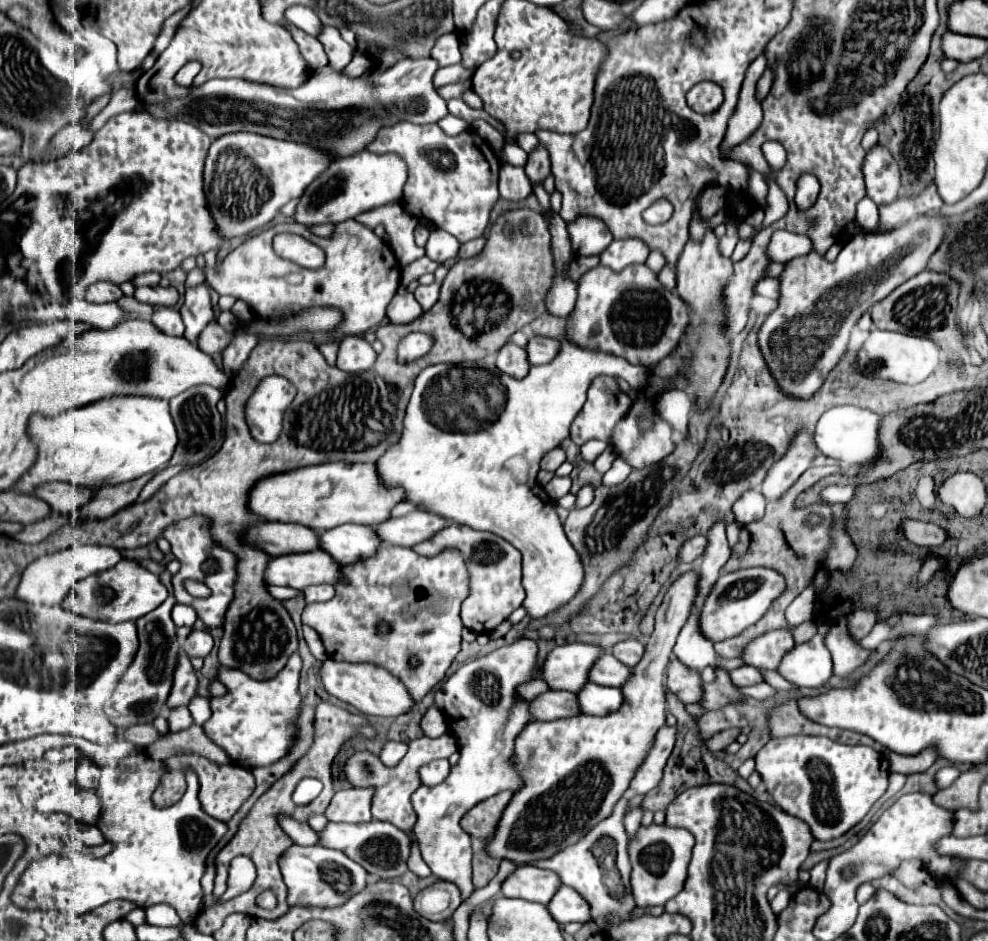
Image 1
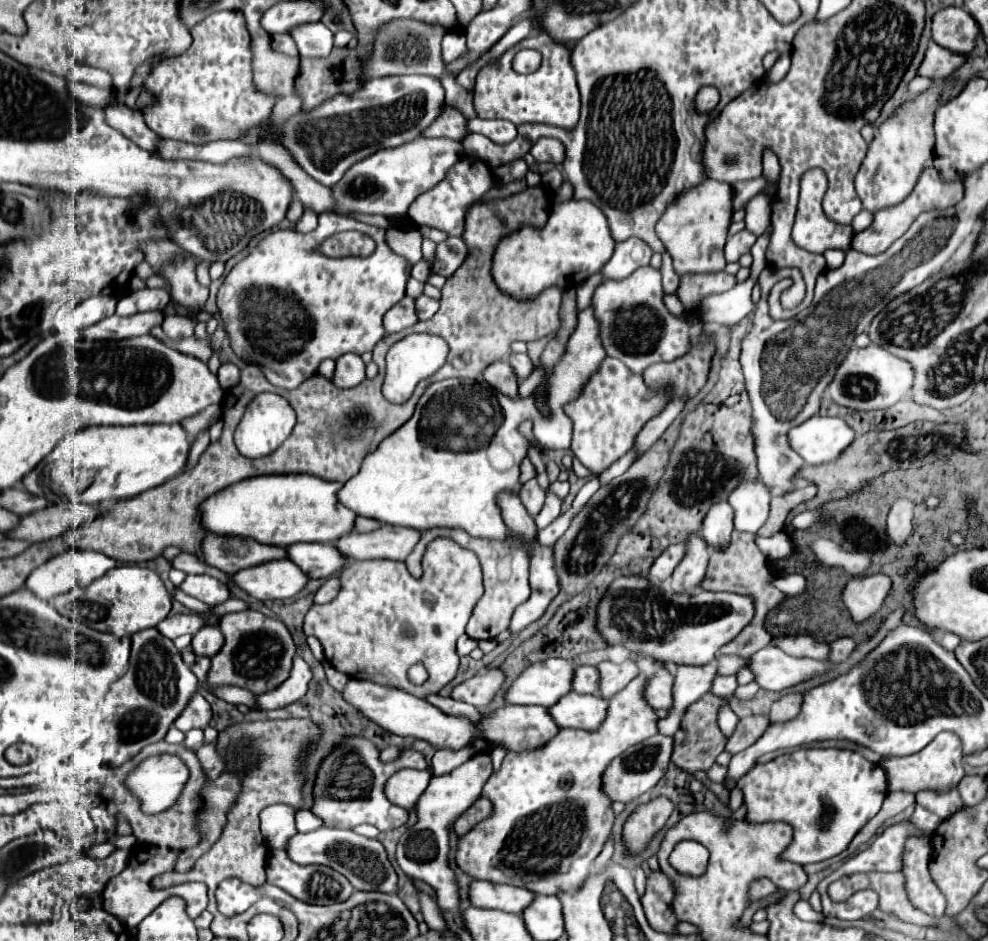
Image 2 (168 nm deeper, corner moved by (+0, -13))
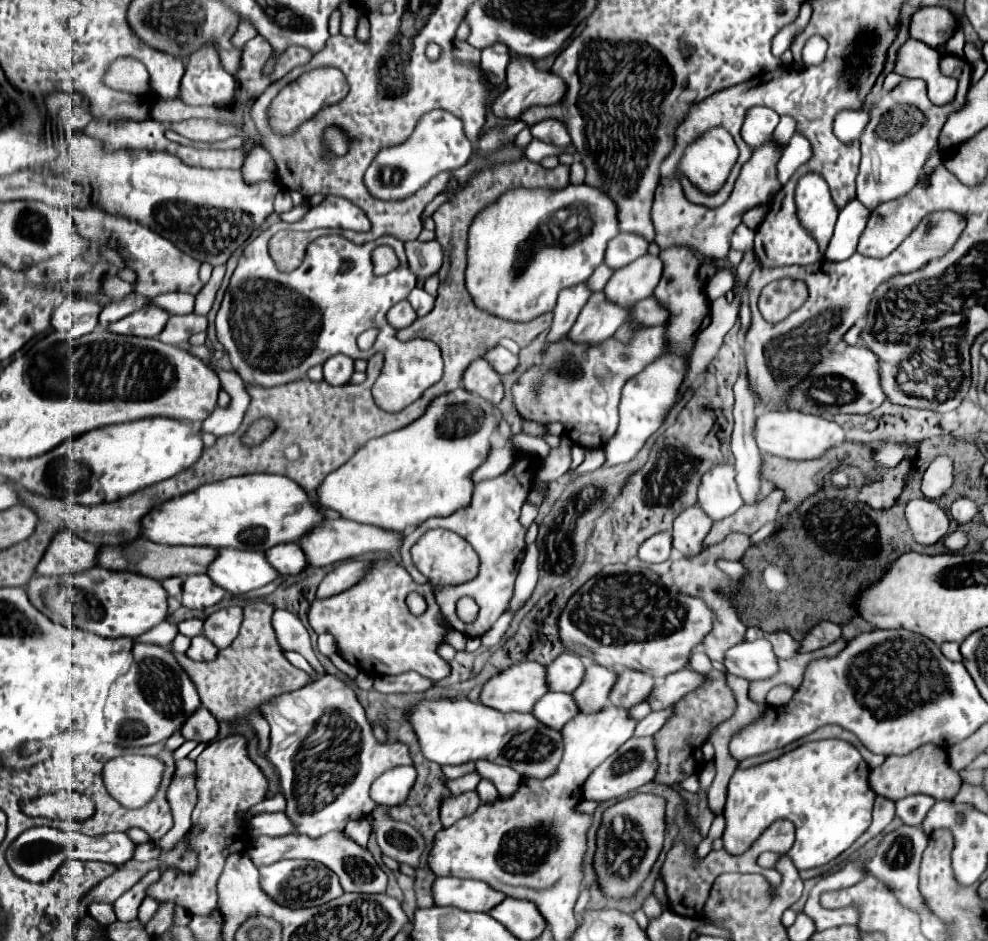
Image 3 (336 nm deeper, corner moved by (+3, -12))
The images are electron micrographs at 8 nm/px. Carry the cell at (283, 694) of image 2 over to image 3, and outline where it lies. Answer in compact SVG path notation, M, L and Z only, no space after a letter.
M285 652L285 656L287 656L287 660L289 660L293 666L297 666L297 668L301 668L303 672L311 674L311 682L315 682L315 680L319 678L319 674L313 670L313 666L311 666L301 654L297 654L297 652Z

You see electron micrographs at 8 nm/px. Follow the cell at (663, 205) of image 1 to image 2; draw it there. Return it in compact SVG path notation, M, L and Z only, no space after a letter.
M704 181L698 187L690 187L688 191L678 193L678 199L674 199L674 203L666 207L656 225L656 235L664 243L666 251L672 255L678 275L722 271L726 267L724 243L732 225L732 199L734 189L730 183Z

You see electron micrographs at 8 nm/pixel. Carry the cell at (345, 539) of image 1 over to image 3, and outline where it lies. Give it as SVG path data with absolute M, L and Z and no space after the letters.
M293 542L273 546L271 550L265 552L265 556L281 574L289 574L289 576L299 576L309 566L307 554L303 552L303 548Z

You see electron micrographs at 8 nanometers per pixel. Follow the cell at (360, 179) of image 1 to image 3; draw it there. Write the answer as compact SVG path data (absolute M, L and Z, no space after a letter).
M433 110L419 120L409 140L405 140L403 144L387 146L379 150L379 154L373 158L371 166L367 168L363 182L373 198L379 198L385 202L401 200L415 194L423 186L427 186L427 182L435 178L437 174L453 172L465 166L465 162L471 158L471 152L473 152L473 146L463 134L461 120L449 112Z

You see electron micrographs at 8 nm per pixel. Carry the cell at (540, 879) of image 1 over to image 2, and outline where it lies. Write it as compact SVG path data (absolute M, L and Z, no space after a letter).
M472 881L468 887L468 899L474 907L480 909L498 909L518 915L520 911L526 909L526 903L534 899L534 893L510 885Z

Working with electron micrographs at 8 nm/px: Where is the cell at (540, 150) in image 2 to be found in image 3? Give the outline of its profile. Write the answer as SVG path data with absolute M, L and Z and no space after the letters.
M543 120L543 122L535 124L531 128L531 134L533 134L533 138L537 138L541 142L547 142L547 144L553 144L559 148L565 148L571 144L567 128L557 120Z

